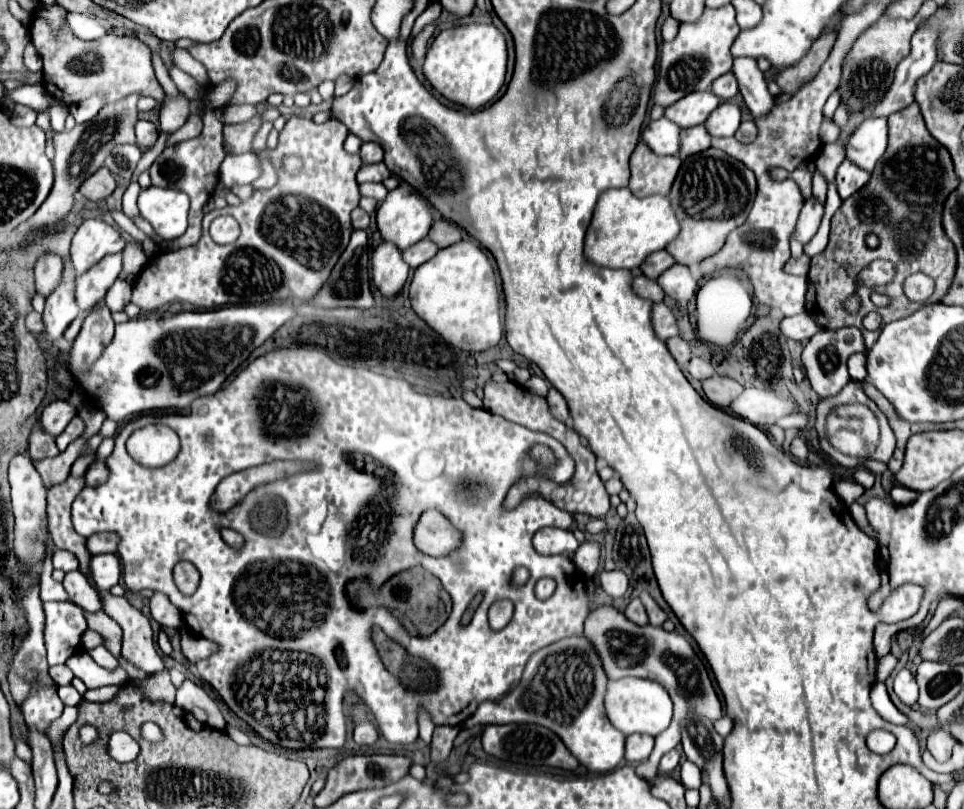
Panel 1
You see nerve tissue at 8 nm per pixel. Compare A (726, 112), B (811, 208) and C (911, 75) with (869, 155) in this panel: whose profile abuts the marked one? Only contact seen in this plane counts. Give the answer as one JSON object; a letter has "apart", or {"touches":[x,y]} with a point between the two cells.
{"A":"apart","B":"apart","C":{"touches":[859,126]}}

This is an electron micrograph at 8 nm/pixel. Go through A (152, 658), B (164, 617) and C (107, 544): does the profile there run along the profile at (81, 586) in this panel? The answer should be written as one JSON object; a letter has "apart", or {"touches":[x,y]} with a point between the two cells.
{"A":{"touches":[102,600]},"B":"apart","C":"apart"}

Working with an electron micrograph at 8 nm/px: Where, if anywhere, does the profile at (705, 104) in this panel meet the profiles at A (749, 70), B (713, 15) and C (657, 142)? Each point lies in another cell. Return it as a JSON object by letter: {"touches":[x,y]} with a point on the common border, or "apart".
{"A":"apart","B":{"touches":[680,99]},"C":{"touches":[673,122]}}

